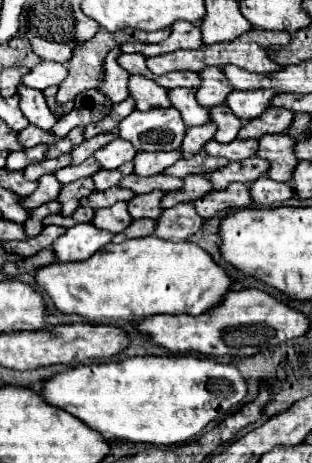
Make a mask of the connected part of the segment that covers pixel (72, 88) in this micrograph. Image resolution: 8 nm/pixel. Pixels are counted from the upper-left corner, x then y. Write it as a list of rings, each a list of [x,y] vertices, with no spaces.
[[[170,28],[166,30],[158,30],[158,32],[142,32],[142,30],[122,30],[122,32],[104,32],[100,30],[96,36],[92,36],[90,40],[86,42],[80,42],[74,46],[74,56],[66,62],[66,68],[68,68],[68,76],[66,80],[58,86],[58,94],[56,94],[56,102],[70,102],[76,98],[76,94],[84,92],[84,90],[90,90],[90,88],[96,88],[100,78],[102,78],[102,60],[106,56],[108,50],[116,48],[118,44],[124,44],[124,42],[162,42],[170,36]]]

